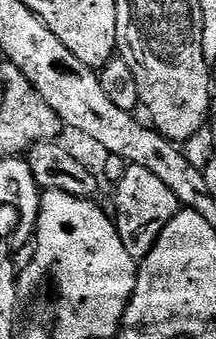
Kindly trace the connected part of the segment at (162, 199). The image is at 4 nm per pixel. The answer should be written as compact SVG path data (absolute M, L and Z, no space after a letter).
M130 165L127 173L119 180L119 189L115 192L115 212L113 219L119 232L121 242L125 242L125 250L136 262L142 262L159 241L159 235L169 226L169 222L181 211L177 194L157 178L157 174L149 174L145 166Z

